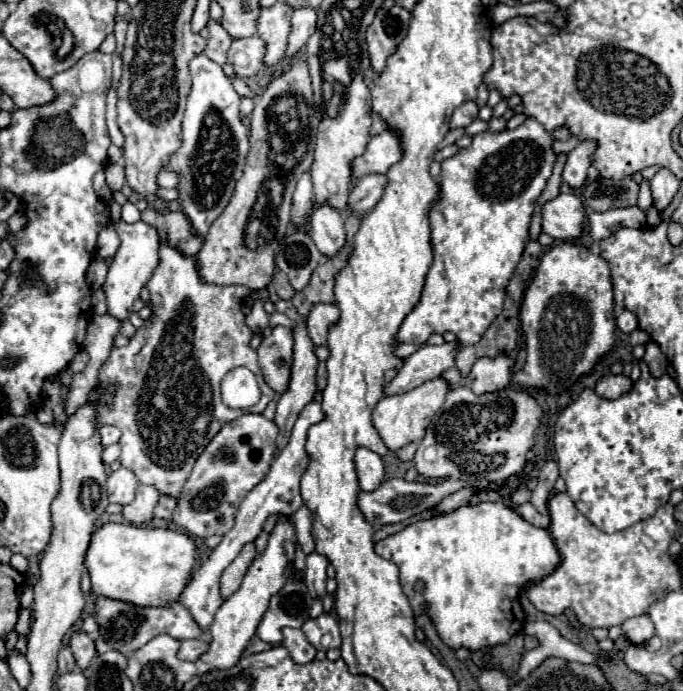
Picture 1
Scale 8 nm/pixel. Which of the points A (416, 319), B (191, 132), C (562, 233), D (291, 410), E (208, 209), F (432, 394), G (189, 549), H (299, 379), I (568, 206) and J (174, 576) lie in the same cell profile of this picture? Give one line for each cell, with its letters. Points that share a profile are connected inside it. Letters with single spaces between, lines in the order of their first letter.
A
B E
C I
D H
F
G J

